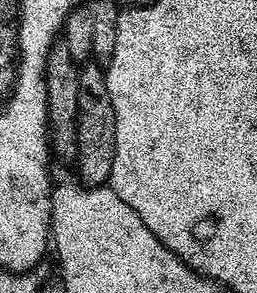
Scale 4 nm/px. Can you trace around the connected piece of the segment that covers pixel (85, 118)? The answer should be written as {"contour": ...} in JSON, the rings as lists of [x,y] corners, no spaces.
{"contour":[[[87,63],[80,68],[77,79],[77,166],[78,180],[88,187],[103,187],[111,180],[113,155],[115,154],[115,112],[113,99],[109,99],[109,87],[104,66]]]}

